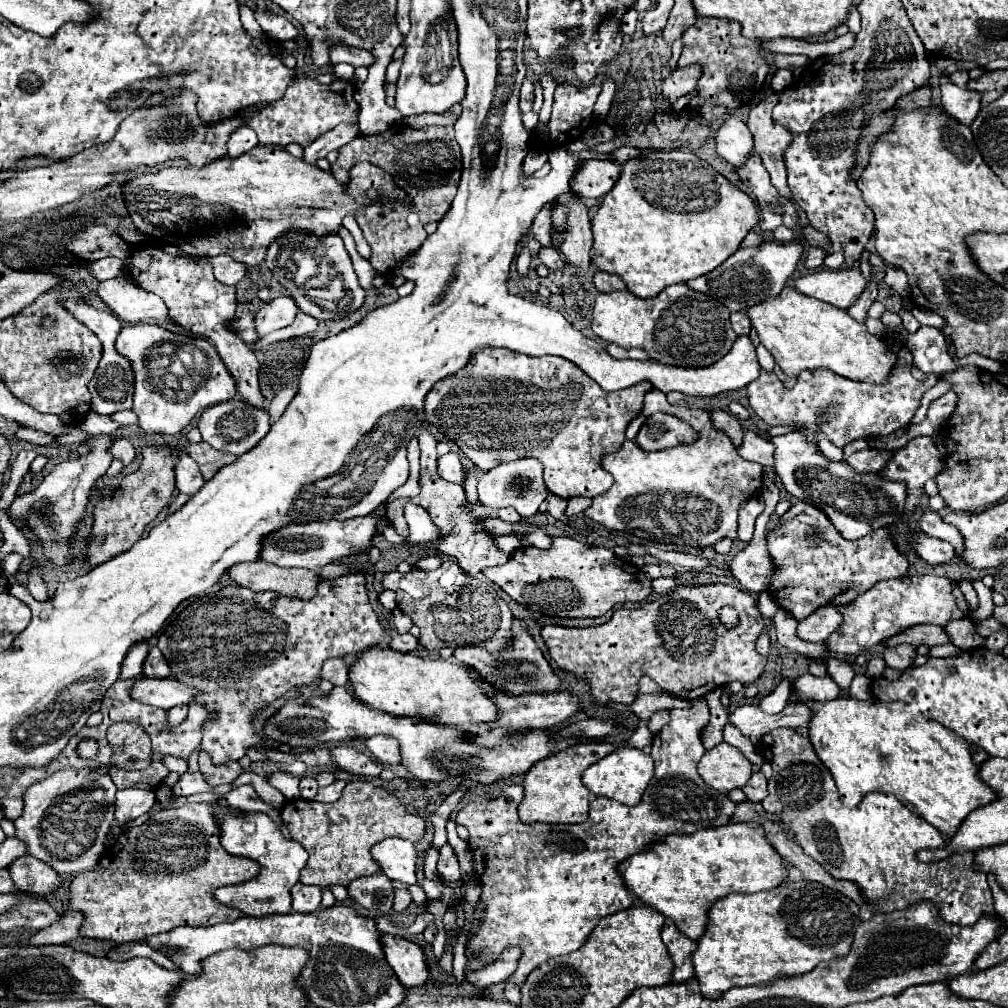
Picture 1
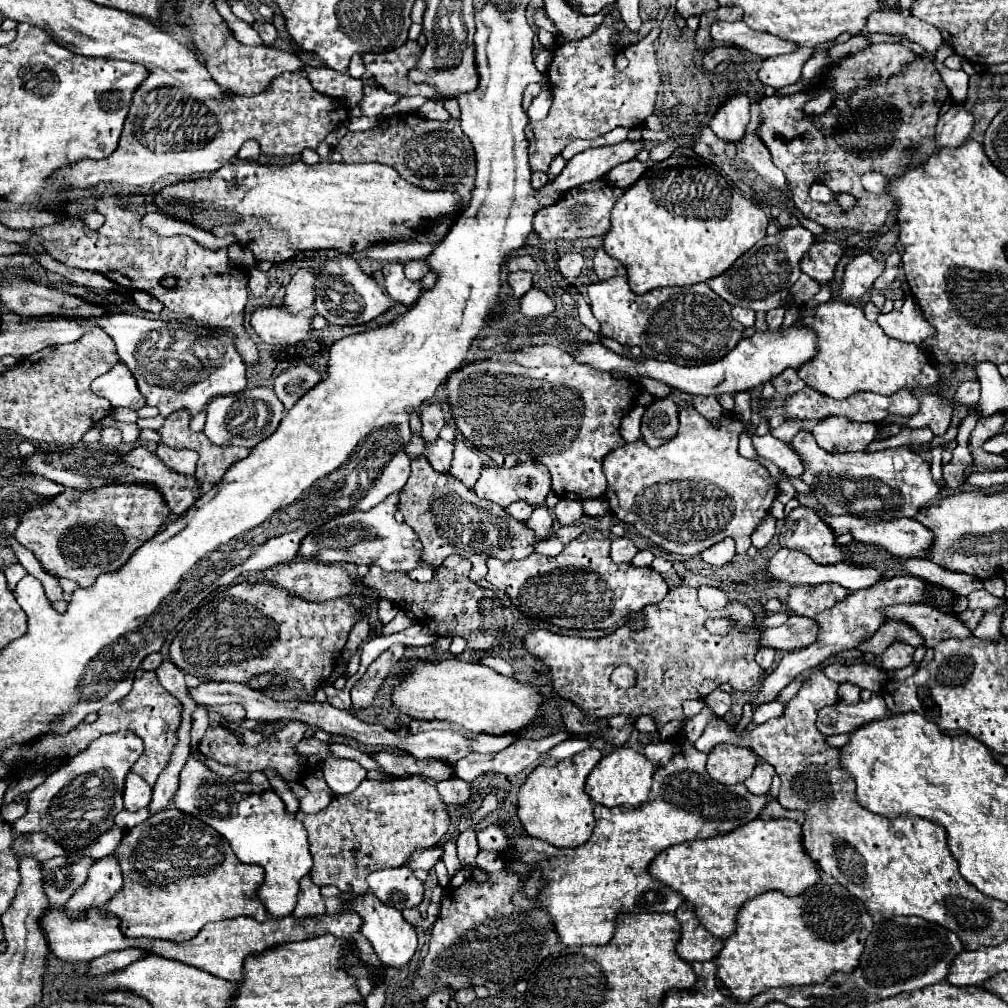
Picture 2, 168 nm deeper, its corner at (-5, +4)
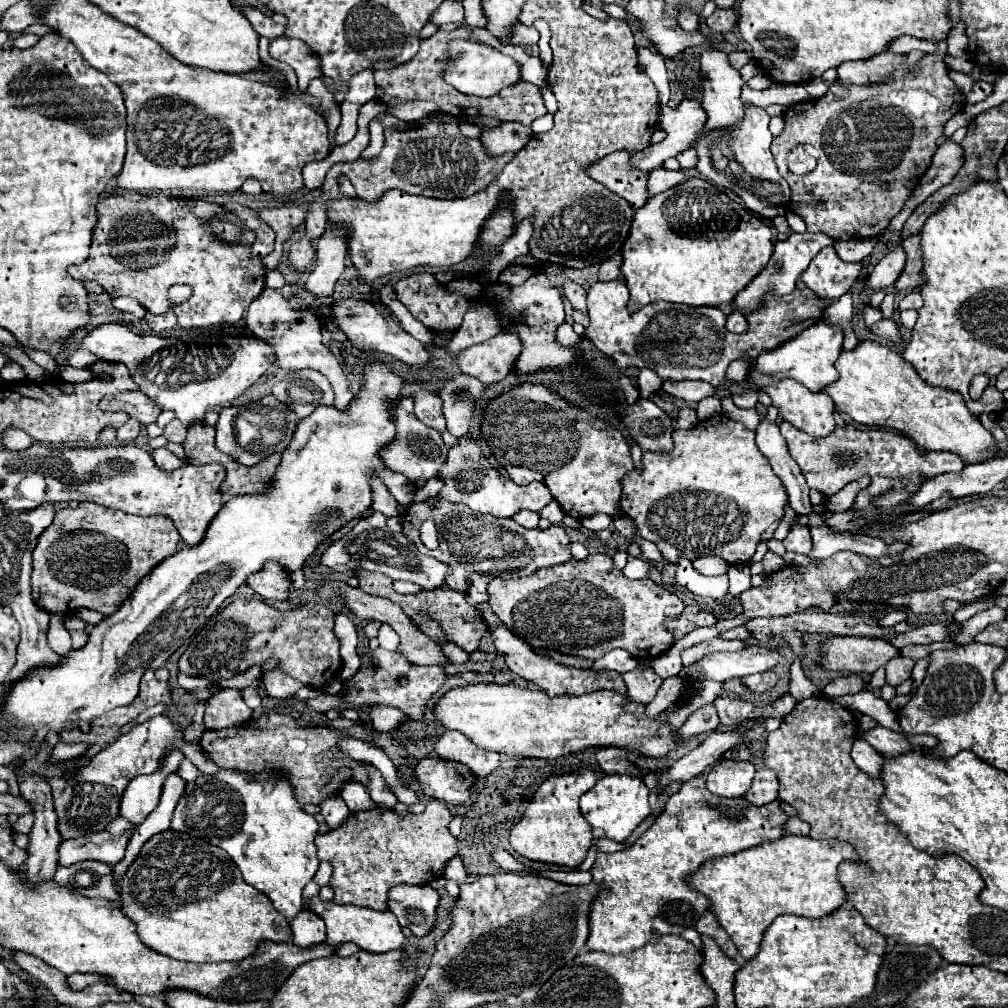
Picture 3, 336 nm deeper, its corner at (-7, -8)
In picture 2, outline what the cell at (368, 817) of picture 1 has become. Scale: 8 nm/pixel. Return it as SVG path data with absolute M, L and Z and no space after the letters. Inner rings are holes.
M419 775L401 777L391 783L371 781L365 779L353 793L349 795L335 795L333 801L321 809L319 813L303 813L297 811L295 819L303 823L307 837L309 837L309 849L313 855L313 869L311 869L311 881L319 887L323 885L335 885L341 891L355 891L365 893L367 891L367 875L377 869L389 869L389 867L401 867L413 849L421 847L433 847L439 845L443 835L449 829L449 811L447 805L441 801L435 785L429 781L423 781Z

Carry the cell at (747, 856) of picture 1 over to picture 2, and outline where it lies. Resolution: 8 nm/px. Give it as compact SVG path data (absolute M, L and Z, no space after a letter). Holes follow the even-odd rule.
M753 819L747 825L737 827L735 831L699 839L699 841L687 841L683 845L671 845L663 849L651 863L649 863L649 875L673 891L677 891L687 903L695 907L695 913L703 927L715 935L715 937L727 937L735 929L735 915L739 907L755 897L761 895L761 891L777 889L787 895L799 895L807 887L815 885L819 881L817 865L813 859L809 859L803 843L801 843L801 825L793 823L791 819Z

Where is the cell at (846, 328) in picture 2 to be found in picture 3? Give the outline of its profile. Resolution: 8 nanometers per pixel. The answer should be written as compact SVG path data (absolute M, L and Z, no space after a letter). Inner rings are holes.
M863 341L853 351L843 351L837 359L839 383L827 387L825 393L835 401L835 407L859 425L889 427L911 439L919 453L949 451L963 457L967 463L983 463L1003 457L997 439L981 421L967 409L961 395L931 387L889 347L875 341Z

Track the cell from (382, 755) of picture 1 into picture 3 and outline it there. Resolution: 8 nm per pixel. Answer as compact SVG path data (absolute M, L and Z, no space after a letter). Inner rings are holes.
M445 731L445 735L435 741L435 751L447 761L465 763L479 779L491 775L499 767L497 753L479 749L475 743L469 741L469 737L457 731Z

